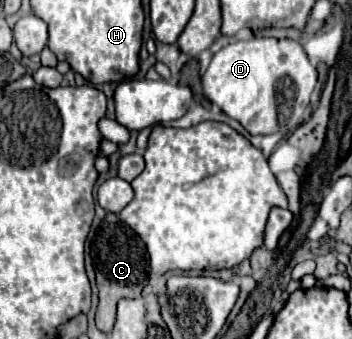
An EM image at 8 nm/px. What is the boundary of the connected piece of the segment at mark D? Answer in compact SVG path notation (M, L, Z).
M236 40L214 54L208 70L202 76L202 88L210 102L218 104L226 116L238 120L252 136L274 134L282 130L276 102L276 86L280 78L290 78L292 84L298 86L296 100L300 106L310 104L310 94L318 82L318 70L314 64L310 64L304 48L296 40Z

